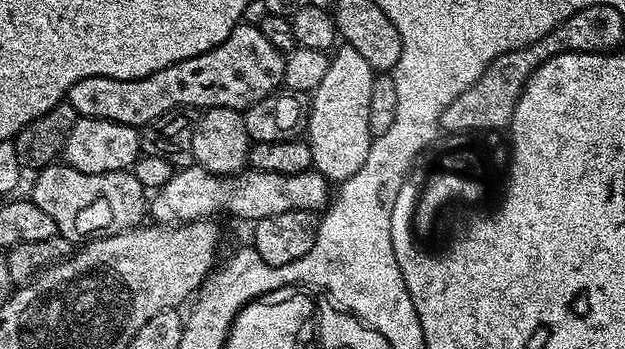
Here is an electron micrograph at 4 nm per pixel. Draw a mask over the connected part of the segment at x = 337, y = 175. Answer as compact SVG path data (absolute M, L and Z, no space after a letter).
M341 45L331 55L322 82L310 98L311 114L308 116L306 140L310 142L310 154L315 171L320 172L330 182L343 182L351 178L362 168L374 139L369 129L370 95L373 93L373 78L376 73L358 50Z

